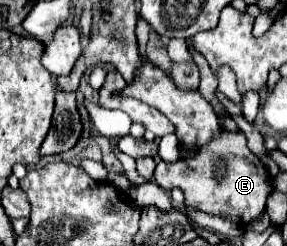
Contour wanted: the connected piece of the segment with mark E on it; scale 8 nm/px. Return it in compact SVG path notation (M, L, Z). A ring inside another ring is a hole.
M219 111L221 137L213 137L213 141L209 141L209 145L205 145L205 149L201 149L201 153L195 157L177 159L175 163L161 161L155 167L153 179L165 191L181 189L187 209L219 215L237 223L239 227L245 227L257 219L259 213L263 213L265 201L269 197L269 173L265 171L263 163L247 149L245 139L239 139L239 133L243 131L225 129L223 115L225 111ZM217 161L225 161L227 165L227 173L223 177L217 173Z

